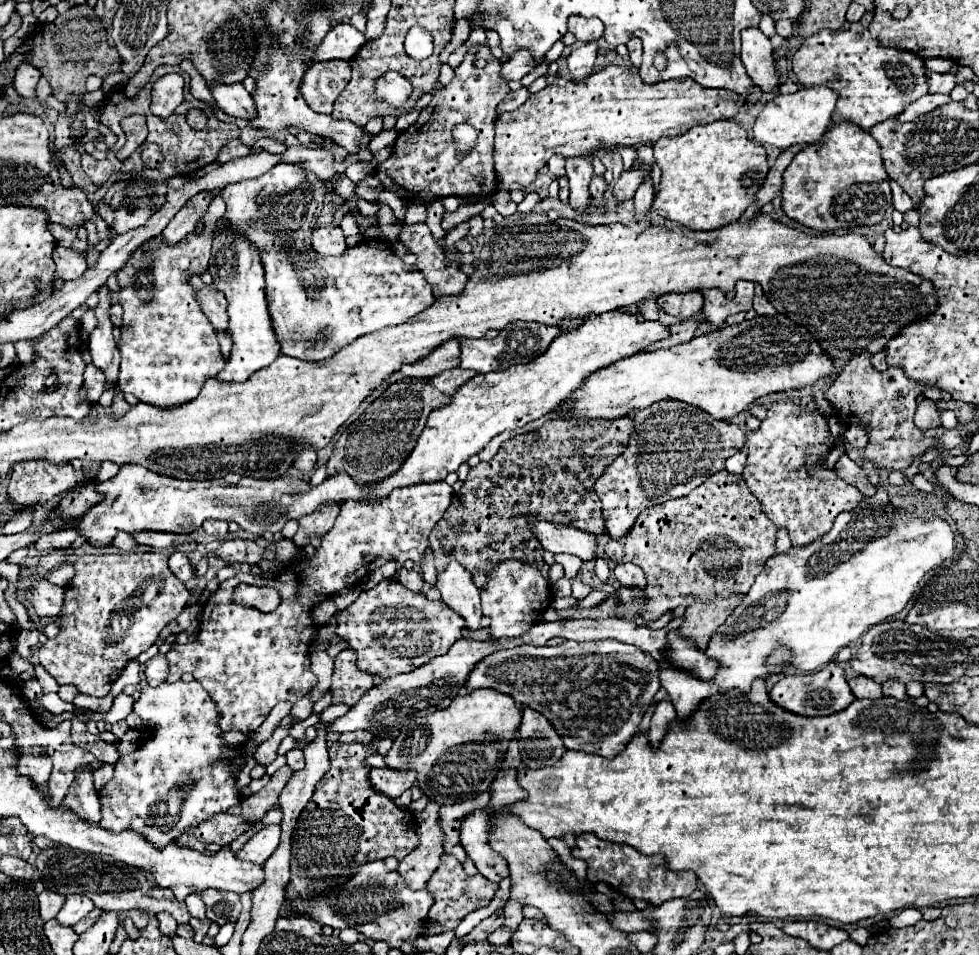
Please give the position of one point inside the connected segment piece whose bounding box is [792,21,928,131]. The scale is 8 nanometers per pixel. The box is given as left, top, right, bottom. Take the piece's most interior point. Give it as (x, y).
(875, 82)

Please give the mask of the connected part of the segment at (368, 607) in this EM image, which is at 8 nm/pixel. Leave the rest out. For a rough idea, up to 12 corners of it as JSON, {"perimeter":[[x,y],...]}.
{"perimeter":[[392,577],[336,615],[358,667],[410,673],[462,637],[444,601]]}

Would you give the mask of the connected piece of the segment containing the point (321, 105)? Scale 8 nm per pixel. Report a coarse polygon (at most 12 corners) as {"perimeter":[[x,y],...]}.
{"perimeter":[[348,61],[314,63],[302,81],[308,107],[330,115],[350,79]]}

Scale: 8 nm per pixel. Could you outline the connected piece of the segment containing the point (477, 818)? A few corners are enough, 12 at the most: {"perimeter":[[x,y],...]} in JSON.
{"perimeter":[[476,809],[460,825],[460,843],[480,875],[500,883],[508,861],[490,847],[494,813]]}

